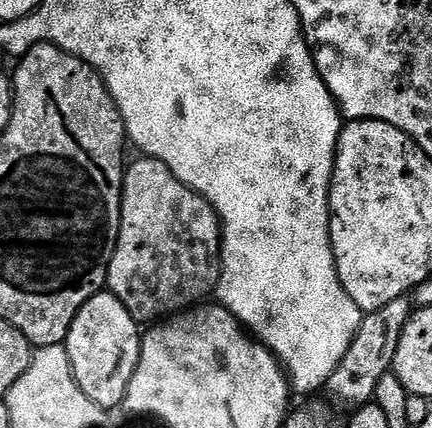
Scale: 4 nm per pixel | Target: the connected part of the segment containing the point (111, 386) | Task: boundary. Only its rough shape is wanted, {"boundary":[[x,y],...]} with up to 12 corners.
{"boundary":[[114,294],[92,296],[65,340],[103,410],[126,401],[142,347]]}

